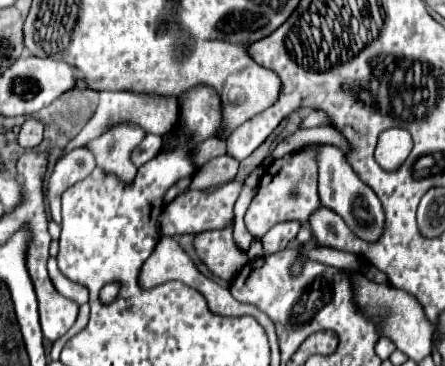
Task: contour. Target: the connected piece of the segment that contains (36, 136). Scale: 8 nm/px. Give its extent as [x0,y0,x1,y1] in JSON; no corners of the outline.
[18,119,44,149]

